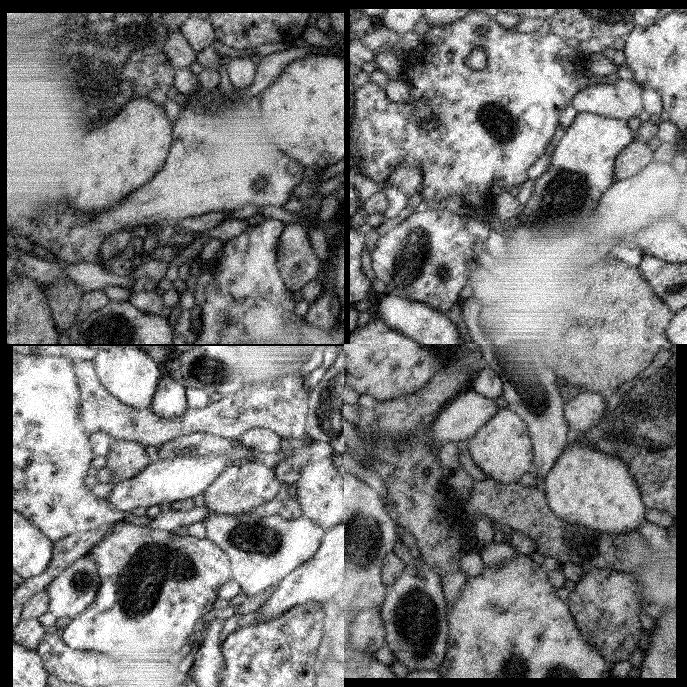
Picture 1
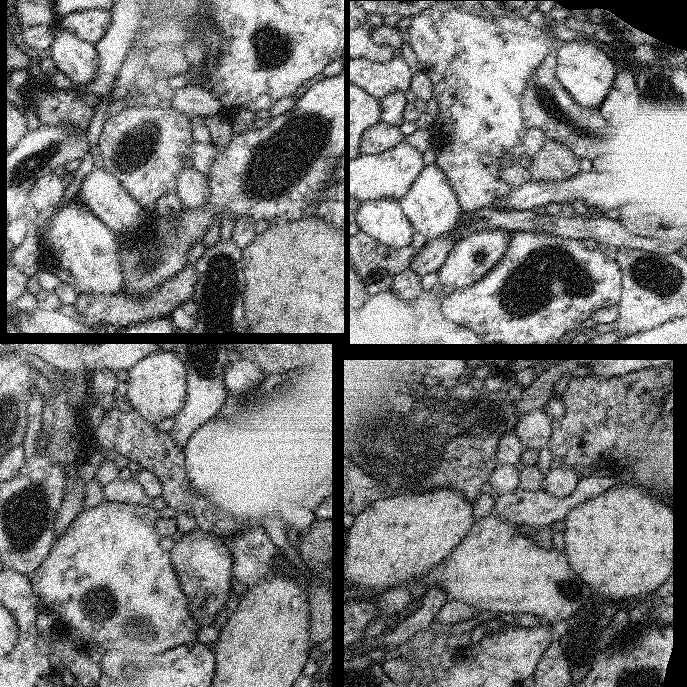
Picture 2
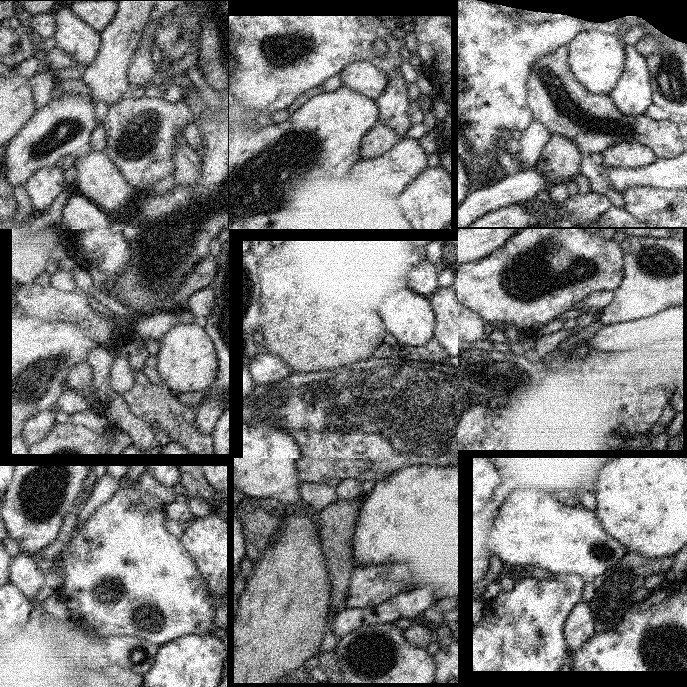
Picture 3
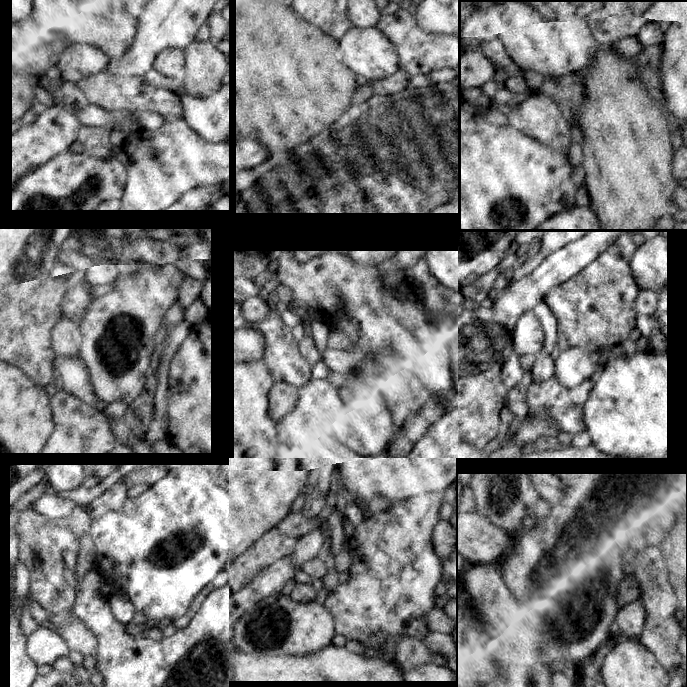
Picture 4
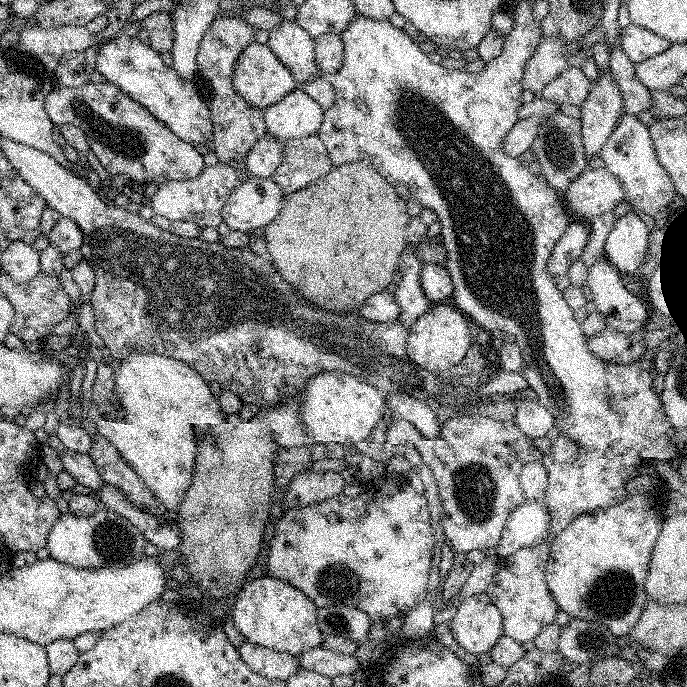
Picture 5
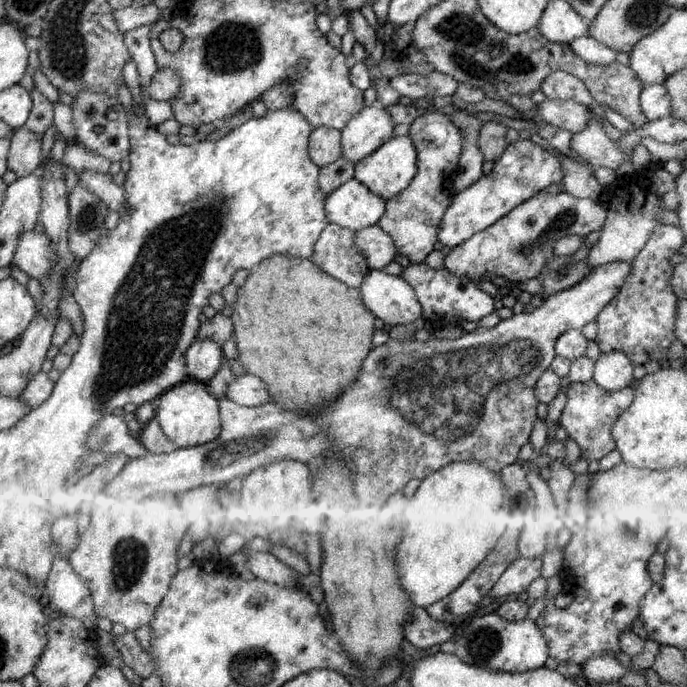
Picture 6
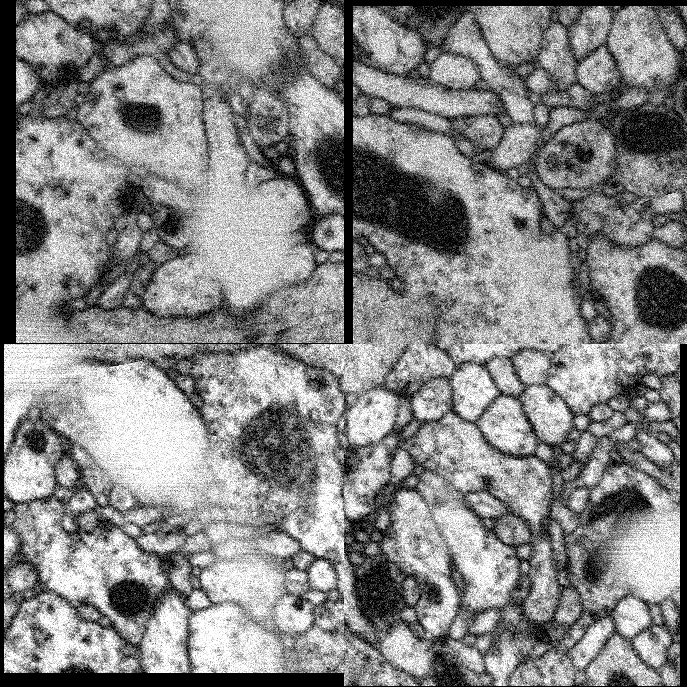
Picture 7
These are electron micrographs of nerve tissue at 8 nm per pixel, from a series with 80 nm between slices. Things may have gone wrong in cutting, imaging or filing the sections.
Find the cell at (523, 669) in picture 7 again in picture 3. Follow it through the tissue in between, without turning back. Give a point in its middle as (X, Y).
(593, 121)

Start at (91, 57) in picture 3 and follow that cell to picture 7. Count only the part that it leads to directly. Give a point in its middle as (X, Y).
(589, 35)

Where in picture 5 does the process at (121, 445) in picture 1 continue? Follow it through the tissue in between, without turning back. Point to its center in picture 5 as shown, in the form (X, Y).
(157, 26)

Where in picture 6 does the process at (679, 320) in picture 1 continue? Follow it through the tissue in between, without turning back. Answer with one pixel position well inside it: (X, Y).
(391, 298)

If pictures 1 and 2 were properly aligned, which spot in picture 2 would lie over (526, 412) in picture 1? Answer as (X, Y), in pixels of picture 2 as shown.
(194, 363)

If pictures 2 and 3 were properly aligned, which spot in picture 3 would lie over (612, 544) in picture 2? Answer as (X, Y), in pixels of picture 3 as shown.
(646, 506)

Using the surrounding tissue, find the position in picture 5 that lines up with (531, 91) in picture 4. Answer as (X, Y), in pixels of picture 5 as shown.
(315, 459)

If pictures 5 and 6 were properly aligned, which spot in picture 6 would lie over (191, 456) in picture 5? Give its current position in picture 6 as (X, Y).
(411, 552)

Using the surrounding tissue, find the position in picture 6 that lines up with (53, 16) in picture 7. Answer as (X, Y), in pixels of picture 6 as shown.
(37, 662)

